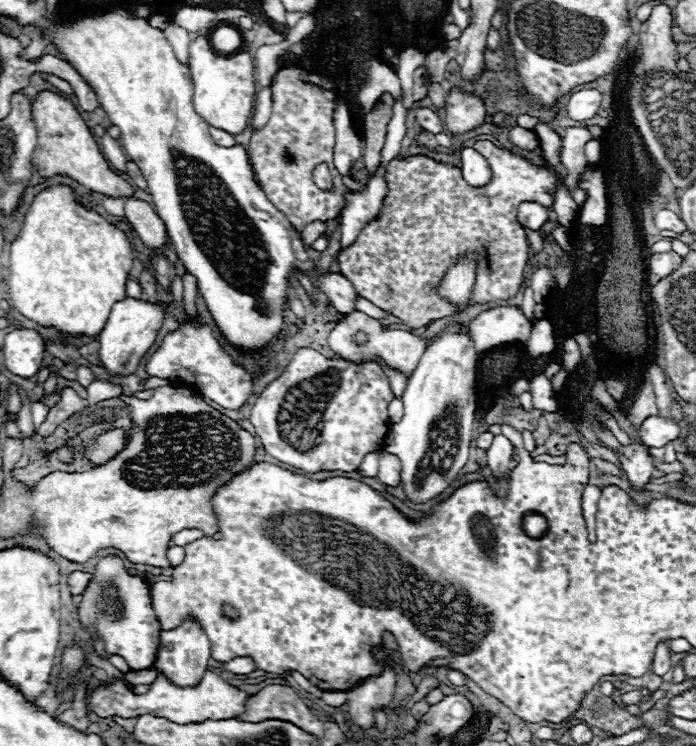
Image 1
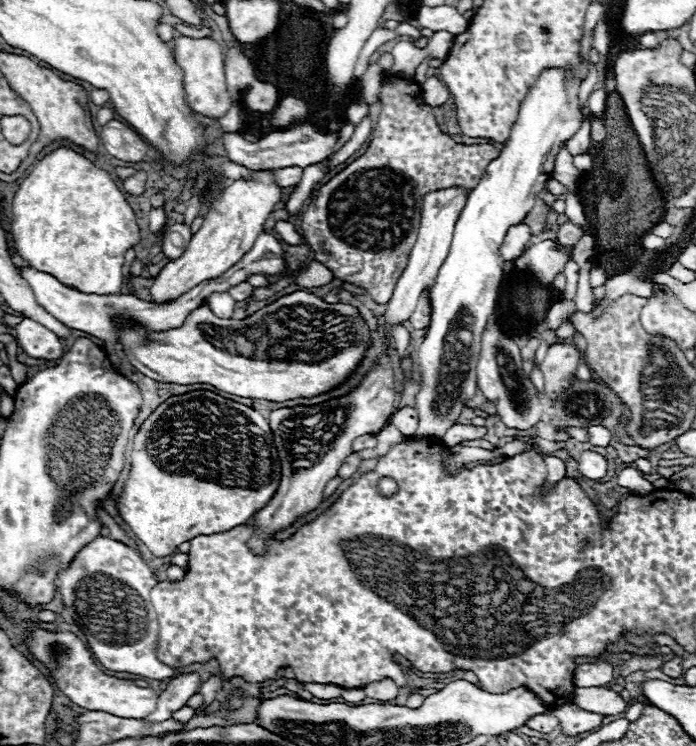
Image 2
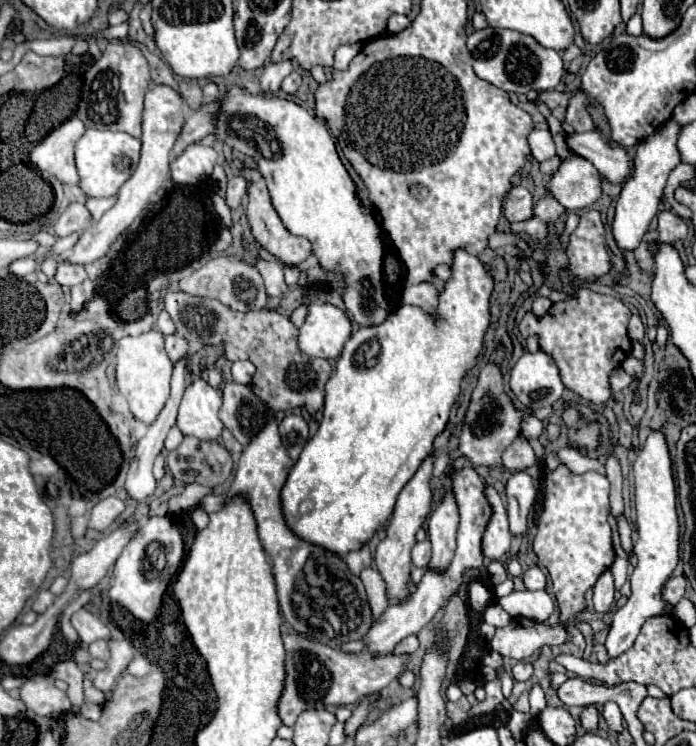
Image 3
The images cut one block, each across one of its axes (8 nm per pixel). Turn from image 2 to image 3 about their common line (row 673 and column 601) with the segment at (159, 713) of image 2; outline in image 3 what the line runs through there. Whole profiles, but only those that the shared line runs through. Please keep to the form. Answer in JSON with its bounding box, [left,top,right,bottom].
[546,156,602,210]

